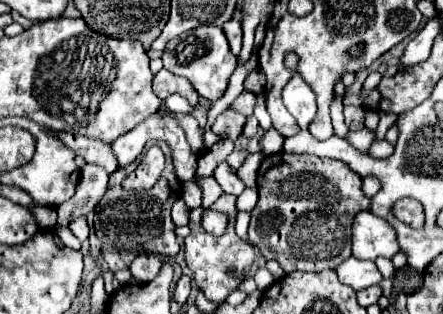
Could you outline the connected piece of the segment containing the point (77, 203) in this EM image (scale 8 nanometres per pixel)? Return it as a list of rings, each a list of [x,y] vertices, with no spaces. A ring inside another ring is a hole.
[[[85,165],[81,171],[81,181],[77,185],[75,195],[57,207],[57,213],[59,213],[57,225],[69,227],[73,217],[87,217],[101,201],[107,189],[107,179],[109,175],[105,173],[105,169],[99,169],[99,167],[89,169],[89,165]]]

